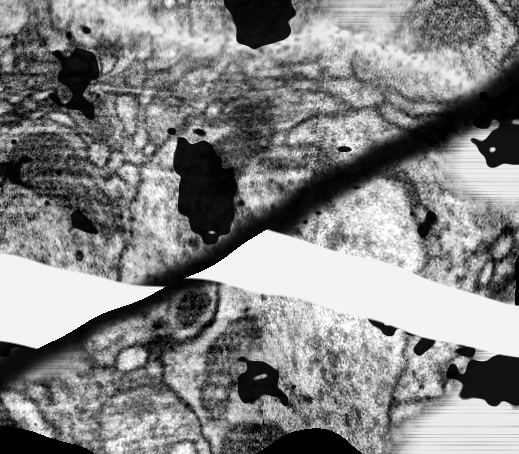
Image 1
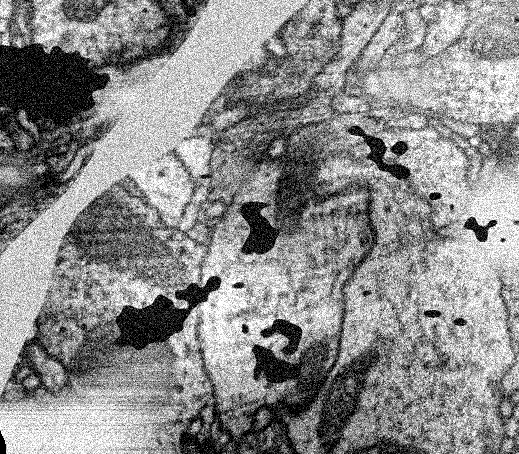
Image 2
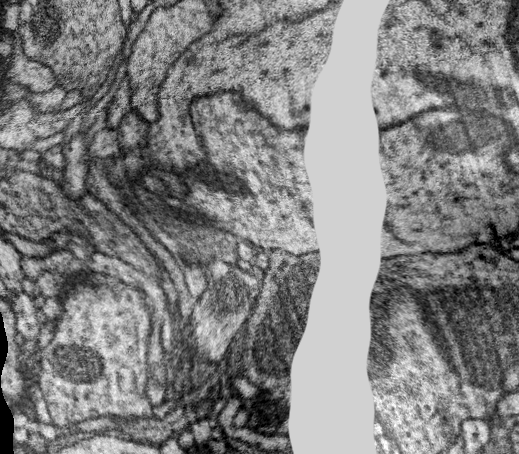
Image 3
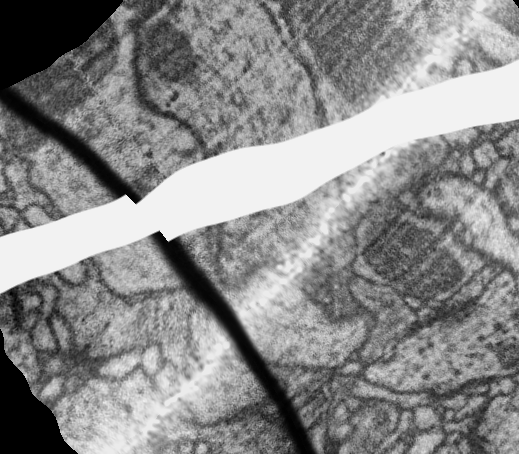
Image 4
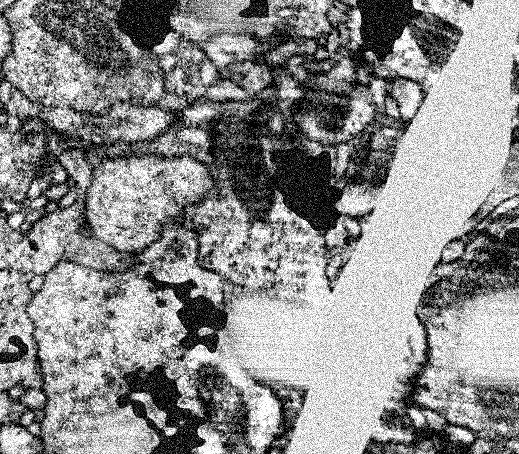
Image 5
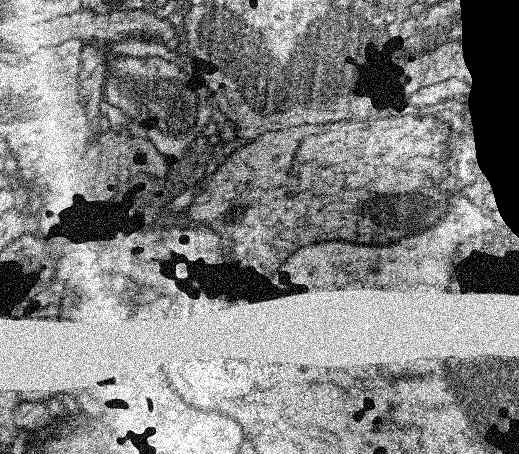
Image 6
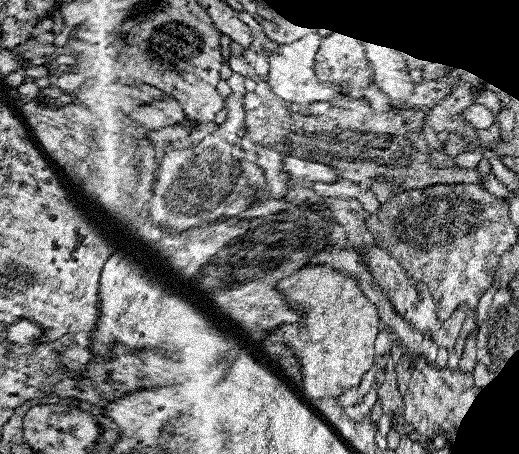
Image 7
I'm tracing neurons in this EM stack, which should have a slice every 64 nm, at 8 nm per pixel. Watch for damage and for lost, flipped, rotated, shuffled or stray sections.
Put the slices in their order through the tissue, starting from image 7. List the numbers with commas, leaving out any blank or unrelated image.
7, 5, 1, 2, 3, 6, 4

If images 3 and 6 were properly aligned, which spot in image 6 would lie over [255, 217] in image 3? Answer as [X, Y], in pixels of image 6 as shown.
[237, 182]

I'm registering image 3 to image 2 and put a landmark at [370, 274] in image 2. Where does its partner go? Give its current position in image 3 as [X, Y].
[264, 94]

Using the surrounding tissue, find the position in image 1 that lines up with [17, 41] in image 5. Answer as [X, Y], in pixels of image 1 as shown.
[498, 53]

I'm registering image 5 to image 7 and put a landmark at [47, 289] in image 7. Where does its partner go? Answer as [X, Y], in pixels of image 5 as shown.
[471, 388]

